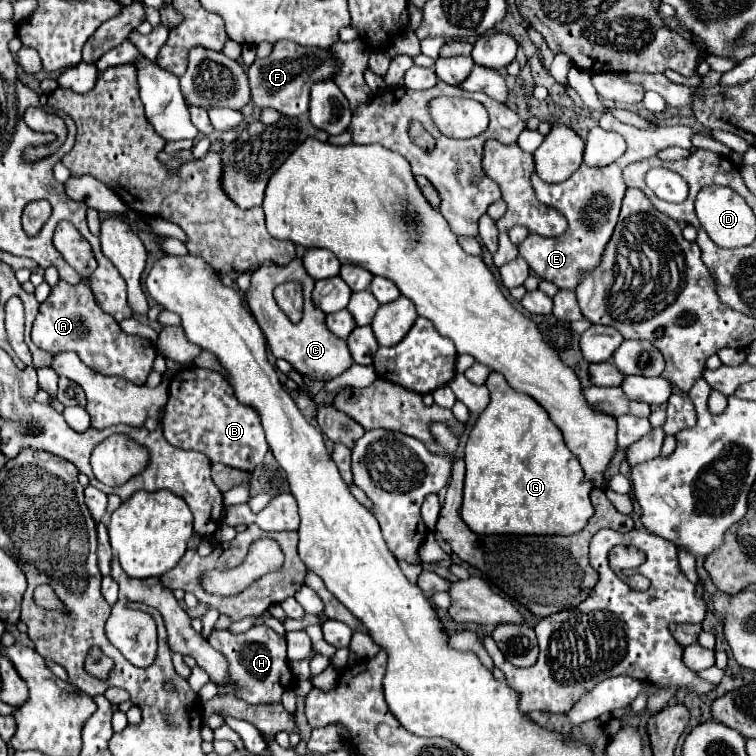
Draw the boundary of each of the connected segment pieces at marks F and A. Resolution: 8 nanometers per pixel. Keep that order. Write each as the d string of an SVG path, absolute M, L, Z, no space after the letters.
M291 40L275 42L273 52L267 58L257 58L247 68L247 78L251 86L253 104L263 108L273 108L283 116L299 118L309 112L309 90L315 82L333 80L339 72L339 60L333 56L329 48L317 46L299 46Z
M59 280L59 284L51 290L49 298L39 308L39 314L33 322L31 338L41 350L53 356L73 350L91 370L107 376L121 376L133 384L145 384L147 374L153 371L153 363L157 357L153 342L143 336L125 334L115 322L115 318L111 318L99 308L87 282L71 286Z

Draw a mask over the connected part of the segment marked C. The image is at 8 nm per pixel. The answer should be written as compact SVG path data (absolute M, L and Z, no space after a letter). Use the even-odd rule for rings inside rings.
M293 258L293 262L289 262L287 266L263 264L263 266L253 270L251 288L245 292L245 300L249 302L249 310L255 314L259 326L263 328L265 338L267 338L267 346L275 358L287 360L299 374L309 376L313 380L331 380L331 378L343 374L353 364L353 358L347 350L345 340L335 338L335 334L331 334L327 330L325 314L313 306L313 302L311 302L313 284L315 284L315 280L305 272L301 258ZM289 280L299 282L303 286L305 306L303 306L303 320L299 324L291 324L291 320L279 310L279 306L273 298L275 286L289 282Z

